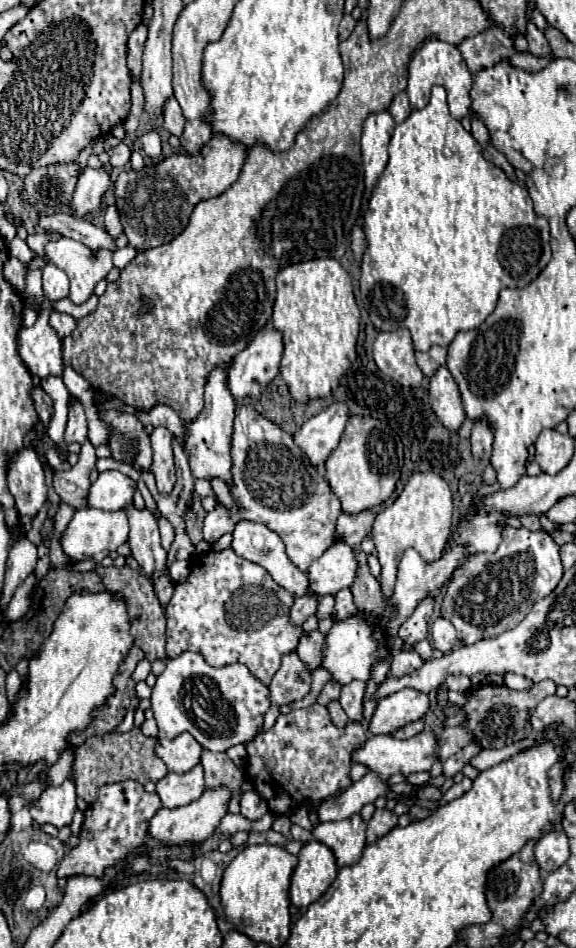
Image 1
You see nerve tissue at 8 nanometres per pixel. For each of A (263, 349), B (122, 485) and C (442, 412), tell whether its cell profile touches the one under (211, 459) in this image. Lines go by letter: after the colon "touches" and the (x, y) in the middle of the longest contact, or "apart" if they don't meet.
A: touches (228, 387)
B: apart
C: apart

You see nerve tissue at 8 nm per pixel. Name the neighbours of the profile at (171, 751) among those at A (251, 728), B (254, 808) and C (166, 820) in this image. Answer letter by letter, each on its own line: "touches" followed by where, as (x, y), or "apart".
A: touches (181, 733)
B: apart
C: apart

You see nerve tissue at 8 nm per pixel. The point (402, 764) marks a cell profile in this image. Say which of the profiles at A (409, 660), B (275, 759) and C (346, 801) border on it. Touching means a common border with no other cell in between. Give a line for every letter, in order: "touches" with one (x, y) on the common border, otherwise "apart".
A: apart
B: touches (357, 748)
C: touches (378, 775)

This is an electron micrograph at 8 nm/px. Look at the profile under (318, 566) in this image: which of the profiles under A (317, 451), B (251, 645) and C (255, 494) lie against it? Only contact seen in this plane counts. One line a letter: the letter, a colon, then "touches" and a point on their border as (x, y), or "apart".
A: apart
B: apart
C: touches (320, 556)

